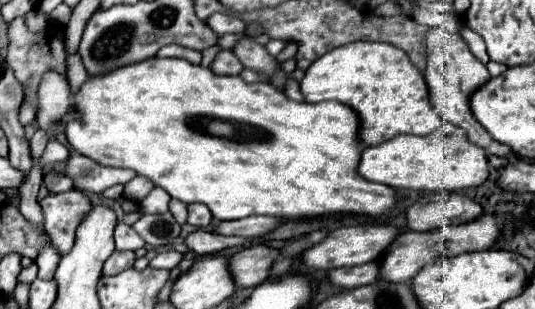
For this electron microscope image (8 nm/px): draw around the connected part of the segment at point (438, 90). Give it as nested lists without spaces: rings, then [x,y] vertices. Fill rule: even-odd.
[[[429,28],[425,32],[425,58],[427,58],[427,68],[423,72],[425,82],[429,86],[429,96],[433,106],[437,106],[437,114],[443,118],[443,122],[449,122],[453,126],[459,126],[465,130],[467,138],[485,148],[487,152],[495,156],[503,156],[507,160],[513,160],[515,154],[511,152],[509,146],[499,144],[493,140],[493,136],[473,118],[471,108],[469,108],[469,98],[477,90],[477,86],[485,84],[489,80],[487,68],[471,54],[467,42],[459,34],[451,34],[445,28]]]

